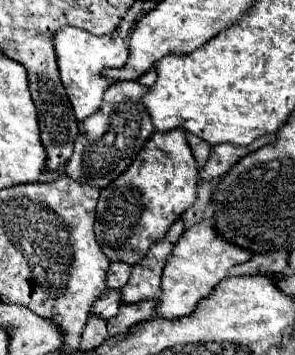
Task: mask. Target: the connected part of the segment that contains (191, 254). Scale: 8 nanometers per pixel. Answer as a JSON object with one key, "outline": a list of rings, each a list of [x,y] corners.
{"outline":[[[211,219],[189,227],[175,245],[171,257],[167,259],[161,283],[163,295],[159,297],[157,315],[165,319],[177,319],[193,313],[199,301],[207,299],[215,291],[215,285],[229,275],[229,269],[237,263],[249,261],[251,255],[253,253],[249,249],[239,249],[237,245],[231,245],[225,237],[219,237],[219,233],[215,233],[215,225],[211,225]]]}

